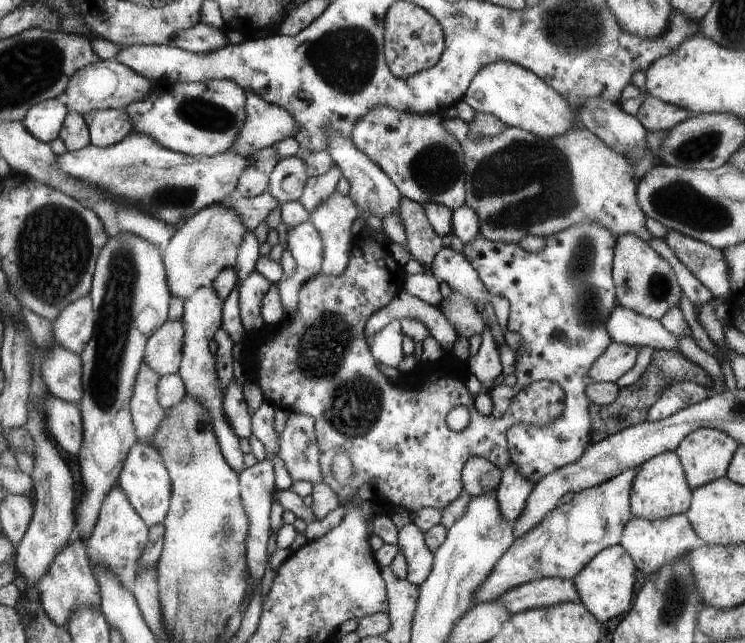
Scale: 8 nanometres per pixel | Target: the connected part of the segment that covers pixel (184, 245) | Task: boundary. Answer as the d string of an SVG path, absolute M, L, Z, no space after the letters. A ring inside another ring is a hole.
M211 204L179 224L175 236L171 236L171 242L165 246L165 250L161 250L171 298L181 298L185 302L199 288L211 286L223 268L235 268L237 246L245 230L247 228L241 224L235 210L219 204Z

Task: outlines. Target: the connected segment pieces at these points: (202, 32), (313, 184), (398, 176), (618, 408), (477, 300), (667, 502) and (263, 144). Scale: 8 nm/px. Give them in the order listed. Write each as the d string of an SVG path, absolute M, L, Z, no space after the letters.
M195 24L189 30L177 32L171 38L171 46L191 54L213 54L219 48L227 46L227 38L225 38L225 30L213 30L205 24Z
M331 164L331 168L323 174L323 176L317 176L317 178L307 178L305 182L305 188L303 188L303 194L299 196L299 202L301 206L307 210L307 212L313 212L317 208L317 204L321 204L331 192L335 192L335 186L341 178L341 170L337 164Z
M375 106L355 120L353 144L377 164L401 192L419 204L441 204L457 210L465 204L465 152L459 140L443 126L439 114L411 114Z
M655 350L653 356L651 356L651 362L649 366L645 368L643 376L631 384L631 386L625 386L617 392L617 398L615 402L611 402L609 406L589 406L589 418L591 418L591 444L595 442L601 442L629 426L637 426L637 424L643 424L645 422L645 416L649 412L649 408L657 402L659 398L659 392L665 388L667 382L695 382L695 384L701 384L705 388L711 386L711 378L709 374L705 372L705 368L689 362L685 356L681 354L675 354L675 352L667 352L667 350Z
M441 248L433 256L431 274L439 282L447 282L453 292L461 292L461 294L469 296L469 300L473 300L473 304L477 304L483 320L491 322L491 332L493 332L497 344L501 344L503 332L501 332L499 324L495 322L495 312L491 310L491 302L489 302L491 294L487 292L487 288L479 280L479 274L469 264L469 260L449 248Z
M663 452L639 466L637 476L633 478L631 486L631 514L635 518L645 518L645 520L663 520L667 516L675 514L685 514L691 502L691 488L685 478L683 464L675 452Z
M251 88L245 90L245 118L239 132L233 136L225 154L251 156L257 150L273 146L283 138L291 138L295 132L295 120L285 108L267 104Z

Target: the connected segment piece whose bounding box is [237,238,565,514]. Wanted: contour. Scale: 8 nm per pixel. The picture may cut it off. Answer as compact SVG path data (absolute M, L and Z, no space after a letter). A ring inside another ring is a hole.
M355 238L351 252L353 254L349 258L349 264L339 276L325 276L319 272L317 276L301 284L297 294L299 304L291 316L285 316L277 324L261 326L257 332L245 334L243 338L245 354L241 360L245 362L245 366L237 364L237 372L239 368L245 368L245 378L253 380L261 388L265 402L275 404L275 408L285 408L289 412L301 412L313 416L319 446L321 476L323 482L335 490L339 506L347 506L347 502L357 496L359 488L363 484L369 484L369 488L375 494L375 502L379 508L383 508L383 512L397 508L407 510L409 514L419 512L421 508L443 510L461 494L463 490L461 470L469 458L473 456L487 458L499 470L503 470L509 462L507 430L517 424L529 424L529 426L551 424L565 410L565 390L549 380L531 382L515 394L515 398L507 406L507 412L501 418L495 420L495 416L479 416L473 406L475 402L465 388L463 378L469 376L469 364L457 356L457 352L461 352L459 344L451 346L449 350L443 350L443 356L437 362L431 364L419 362L413 370L415 378L413 382L411 374L407 374L407 378L401 376L395 382L391 382L379 370L377 360L371 356L371 346L365 336L365 324L373 312L387 306L391 298L403 290L405 270L401 268L399 262L391 258L391 252L387 248L381 248L371 240ZM457 406L467 408L471 416L469 424L461 432L453 432L445 426L449 410ZM337 448L345 448L345 452L349 452L355 468L355 478L351 480L349 486L339 486L331 476L331 460Z

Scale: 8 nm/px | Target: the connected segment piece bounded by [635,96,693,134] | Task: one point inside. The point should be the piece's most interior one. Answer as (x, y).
(654, 115)

